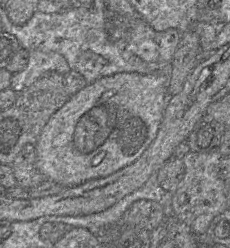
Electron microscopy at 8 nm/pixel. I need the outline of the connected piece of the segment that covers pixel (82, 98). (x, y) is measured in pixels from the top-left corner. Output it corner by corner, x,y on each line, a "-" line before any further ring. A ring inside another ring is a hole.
168,29
157,38
158,63
165,69
151,74
118,73
88,84
69,97
65,104
49,118
35,143
36,168
45,180
66,188
89,180
107,177
135,162
156,138
169,99
170,65
181,41
181,32

